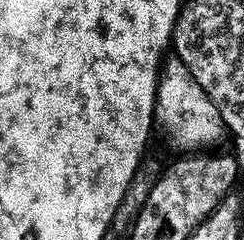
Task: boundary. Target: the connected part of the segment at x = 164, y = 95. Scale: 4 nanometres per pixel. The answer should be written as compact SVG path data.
M170 55L170 58L163 60L160 65L158 75L158 90L154 92L154 119L157 128L162 128L162 133L175 145L178 151L202 151L205 145L214 145L224 134L224 126L220 111L216 111L216 103L208 99L204 87L192 79L192 71L184 67L184 63L176 55Z

